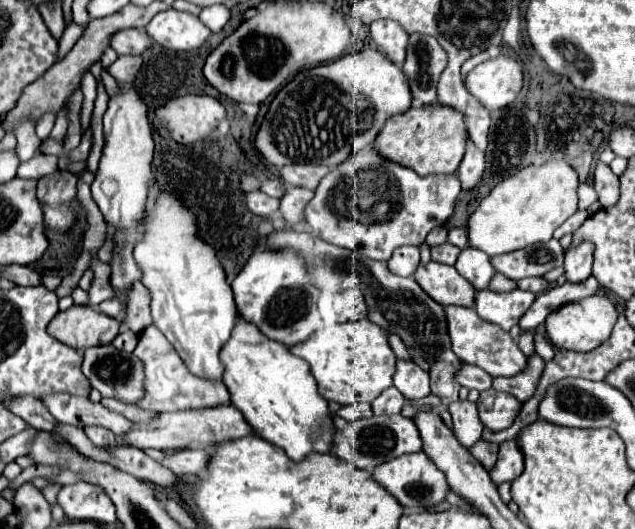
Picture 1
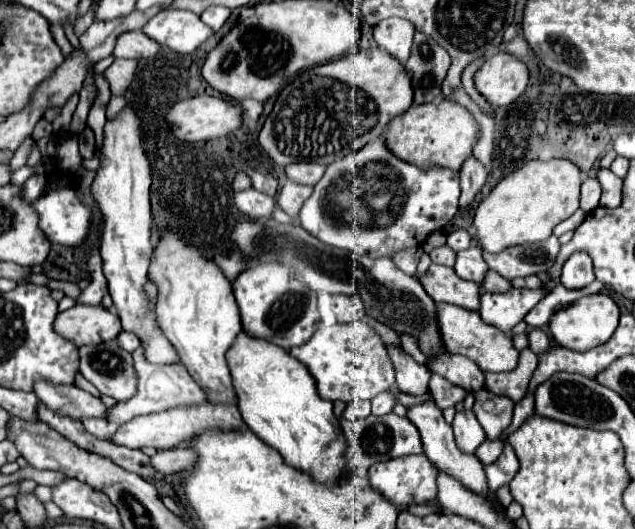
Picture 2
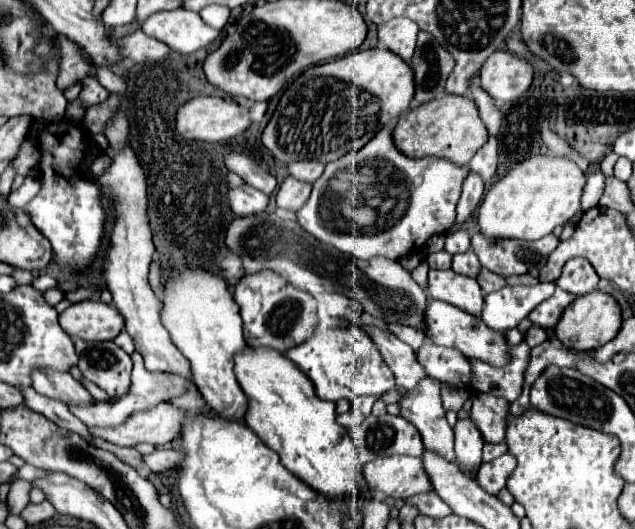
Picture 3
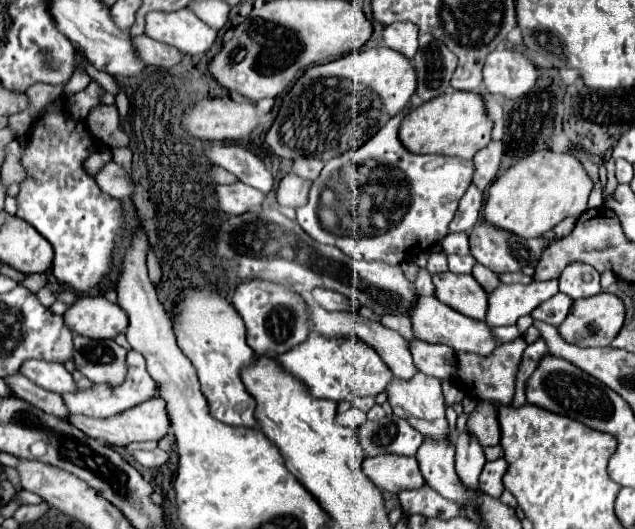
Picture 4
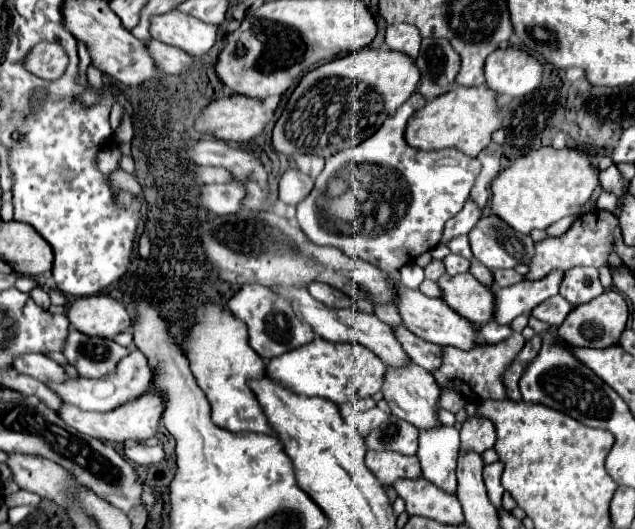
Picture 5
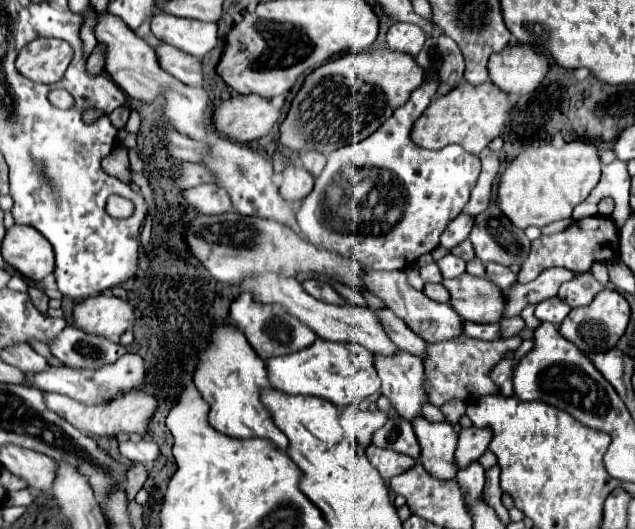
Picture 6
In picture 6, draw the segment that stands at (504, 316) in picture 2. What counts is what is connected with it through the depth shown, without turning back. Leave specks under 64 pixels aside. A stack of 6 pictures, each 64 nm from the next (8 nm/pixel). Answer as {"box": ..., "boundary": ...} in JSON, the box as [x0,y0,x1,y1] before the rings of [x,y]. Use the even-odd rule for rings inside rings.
{"box":[504,268,576,316],"boundary":[[[548,268],[536,280],[528,282],[528,284],[512,286],[512,290],[508,292],[504,316],[516,316],[522,312],[522,308],[526,304],[538,304],[546,298],[552,298],[556,294],[556,290],[560,288],[560,284],[568,282],[574,276],[576,276],[576,272],[572,272],[568,268]]]}

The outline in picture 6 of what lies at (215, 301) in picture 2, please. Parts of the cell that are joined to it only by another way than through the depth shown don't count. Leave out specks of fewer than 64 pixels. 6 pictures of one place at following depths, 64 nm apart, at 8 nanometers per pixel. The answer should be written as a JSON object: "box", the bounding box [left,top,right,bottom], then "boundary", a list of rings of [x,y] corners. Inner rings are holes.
{"box":[194,326,288,452],"boundary":[[[224,326],[224,330],[216,330],[212,346],[208,346],[208,350],[204,350],[204,358],[200,358],[200,370],[196,370],[194,384],[210,406],[208,422],[214,430],[238,440],[266,438],[272,442],[276,450],[280,452],[288,450],[288,438],[272,422],[268,408],[260,400],[262,390],[272,388],[266,364],[258,358],[252,346],[248,346],[240,330],[236,330],[234,326]]]}

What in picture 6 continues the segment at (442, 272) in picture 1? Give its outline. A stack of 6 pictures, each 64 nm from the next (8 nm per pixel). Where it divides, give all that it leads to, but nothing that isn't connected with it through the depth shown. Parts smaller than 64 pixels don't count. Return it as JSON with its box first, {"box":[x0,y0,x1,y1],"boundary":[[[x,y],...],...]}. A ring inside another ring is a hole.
{"box":[444,274,506,324],"boundary":[[[462,274],[460,278],[444,280],[450,292],[450,306],[470,322],[494,324],[504,316],[506,292],[486,278]]]}

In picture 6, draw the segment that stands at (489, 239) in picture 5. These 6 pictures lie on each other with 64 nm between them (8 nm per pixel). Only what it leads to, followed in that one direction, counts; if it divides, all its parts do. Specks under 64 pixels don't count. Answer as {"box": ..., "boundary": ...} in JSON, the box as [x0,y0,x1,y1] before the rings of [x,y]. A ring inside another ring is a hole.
{"box":[470,200,530,266],"boundary":[[[490,200],[486,210],[474,218],[470,242],[484,264],[498,262],[502,266],[510,266],[524,262],[528,256],[530,240],[508,220],[510,218],[504,216],[494,200]]]}

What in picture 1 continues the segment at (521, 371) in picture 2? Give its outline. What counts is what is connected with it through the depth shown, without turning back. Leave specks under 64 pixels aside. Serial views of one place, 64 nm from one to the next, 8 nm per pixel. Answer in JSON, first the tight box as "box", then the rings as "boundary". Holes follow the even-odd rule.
{"box":[492,354,544,402],"boundary":[[[536,354],[528,356],[526,368],[520,374],[514,374],[512,378],[492,378],[492,388],[508,392],[516,400],[526,402],[536,388],[536,378],[540,378],[542,368],[544,368],[544,360],[540,356]]]}

